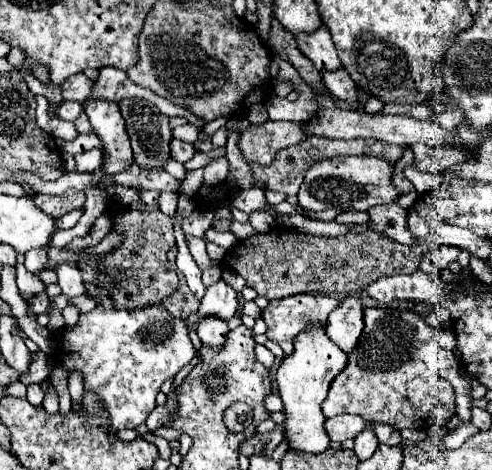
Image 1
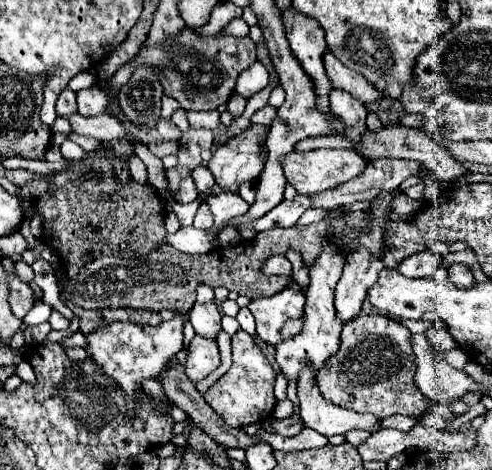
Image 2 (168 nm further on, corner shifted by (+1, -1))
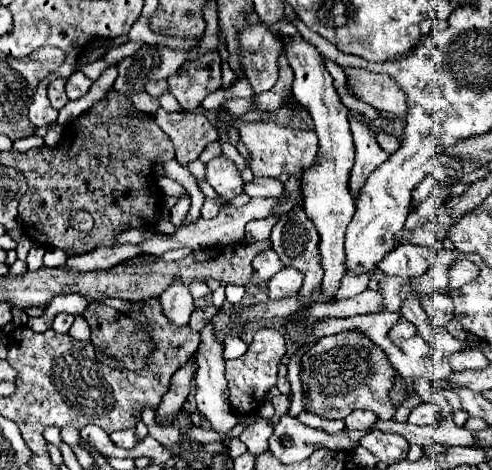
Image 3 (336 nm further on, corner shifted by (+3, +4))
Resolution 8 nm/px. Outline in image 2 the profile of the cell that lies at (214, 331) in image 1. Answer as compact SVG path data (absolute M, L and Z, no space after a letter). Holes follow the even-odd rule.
M193 337L189 343L185 373L191 381L205 379L213 369L219 367L219 345L217 341L209 341L205 337Z

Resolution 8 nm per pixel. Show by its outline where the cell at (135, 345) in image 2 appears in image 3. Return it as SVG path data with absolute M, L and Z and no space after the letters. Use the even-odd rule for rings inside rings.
M175 280L161 296L159 296L165 316L171 320L171 324L175 326L185 326L189 324L189 316L195 310L193 306L193 298L189 294L187 284L183 284L181 280Z

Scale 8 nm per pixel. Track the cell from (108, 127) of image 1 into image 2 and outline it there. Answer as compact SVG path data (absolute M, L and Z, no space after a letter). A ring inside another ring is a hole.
M97 87L81 89L77 93L77 107L79 107L79 113L85 117L103 115L109 109L109 97L105 91L101 91Z

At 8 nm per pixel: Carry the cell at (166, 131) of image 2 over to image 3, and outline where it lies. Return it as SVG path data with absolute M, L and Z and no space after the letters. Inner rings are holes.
M135 92L135 94L129 96L129 100L133 102L133 106L135 106L139 112L145 112L145 114L149 114L149 116L153 116L153 114L157 112L157 108L159 108L157 98L149 96L147 92Z

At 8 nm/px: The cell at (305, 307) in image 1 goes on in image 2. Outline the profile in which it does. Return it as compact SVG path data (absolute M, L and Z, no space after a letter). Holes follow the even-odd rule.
M291 287L283 289L273 297L255 299L249 303L249 311L253 313L257 323L257 335L273 347L277 347L283 341L281 325L285 325L285 321L289 319L301 317L303 307L305 307L305 295Z

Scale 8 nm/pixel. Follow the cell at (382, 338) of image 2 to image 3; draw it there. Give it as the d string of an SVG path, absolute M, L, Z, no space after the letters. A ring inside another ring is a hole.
M341 332L325 336L301 358L301 386L303 386L303 410L317 414L325 420L343 420L355 408L373 410L383 420L393 418L395 406L389 402L389 390L393 386L395 370L391 368L387 354L359 332Z

